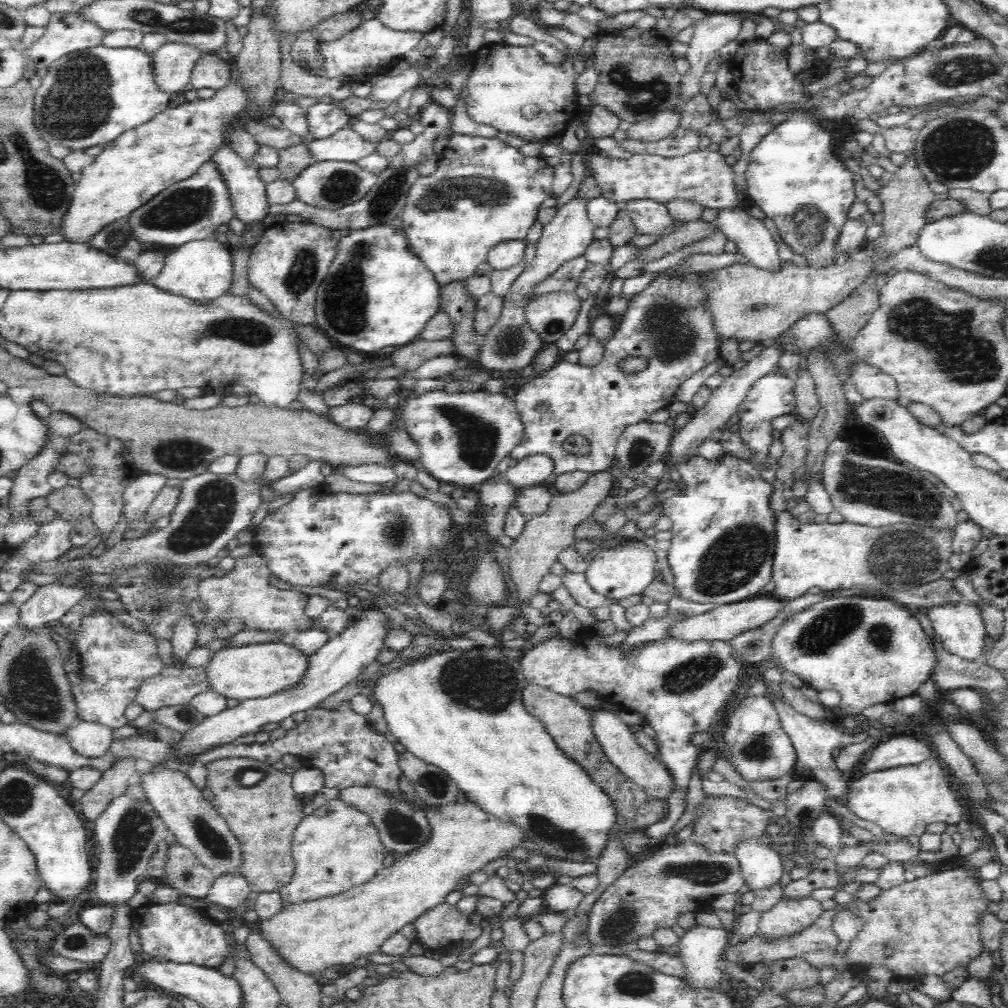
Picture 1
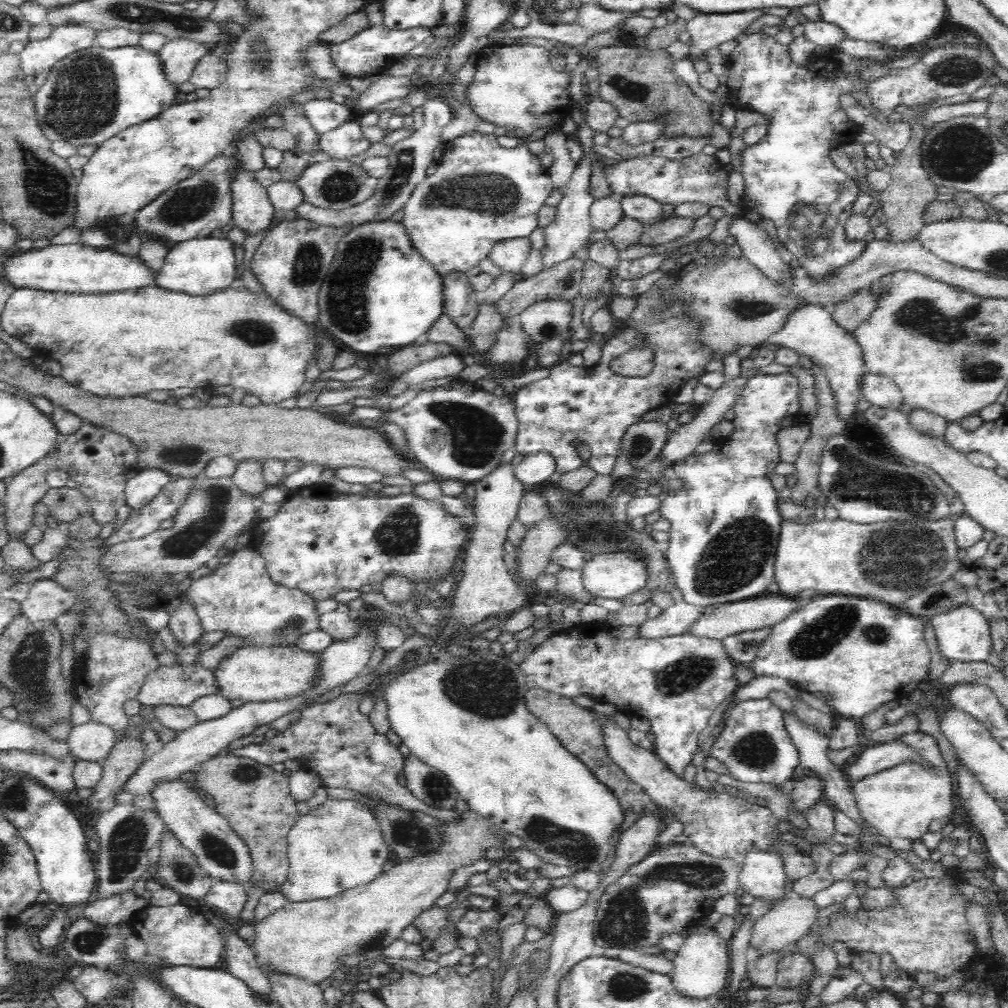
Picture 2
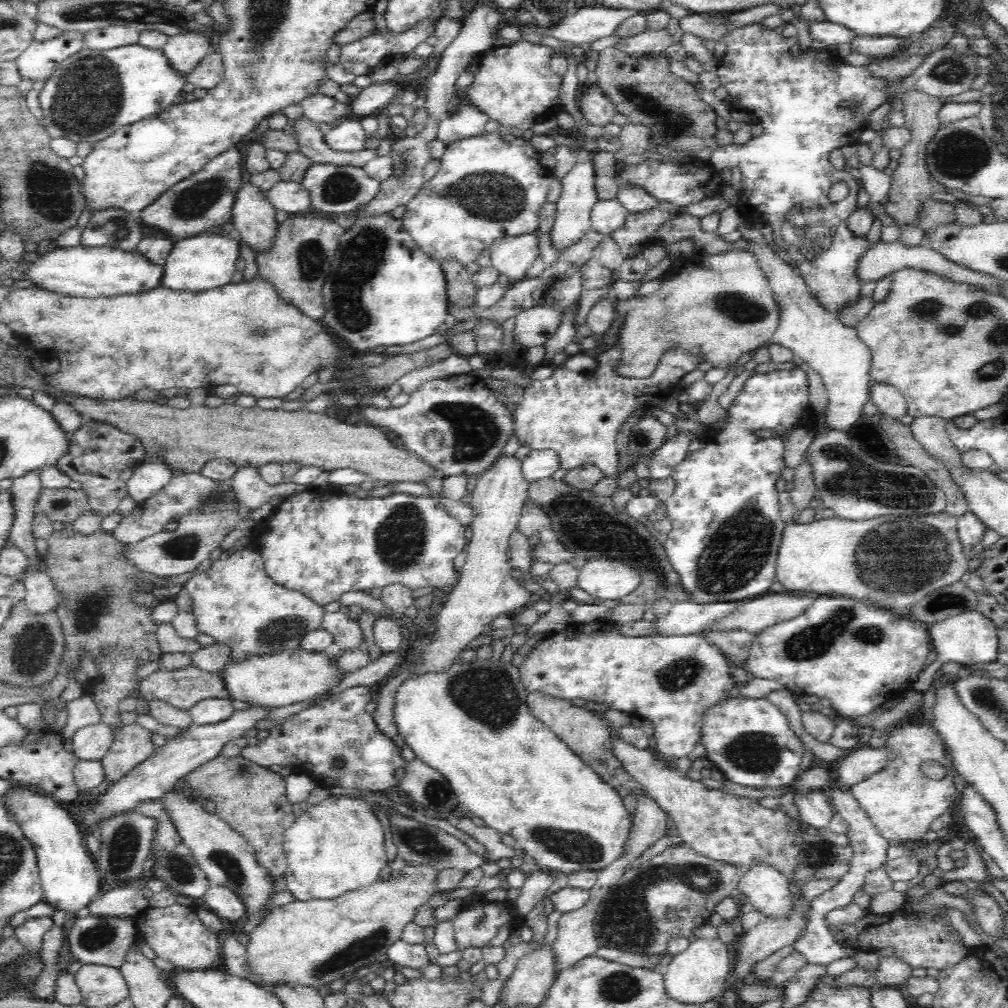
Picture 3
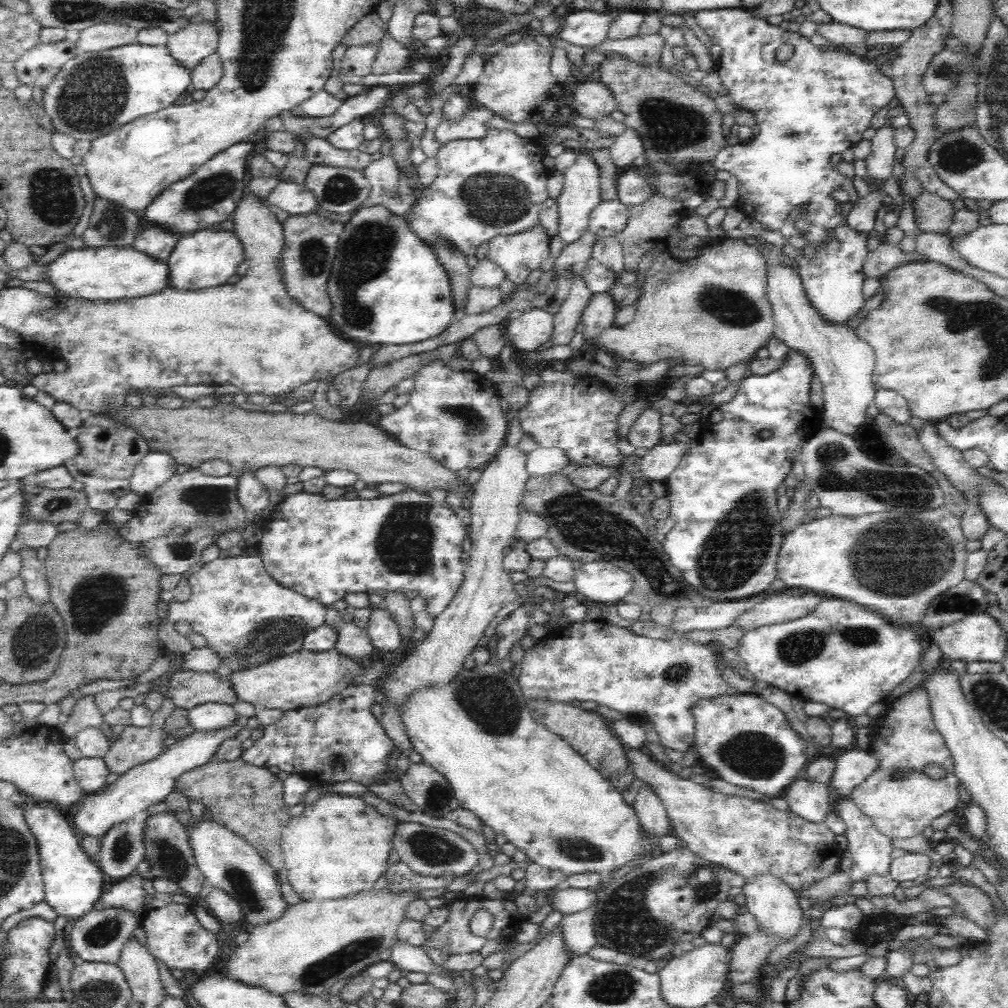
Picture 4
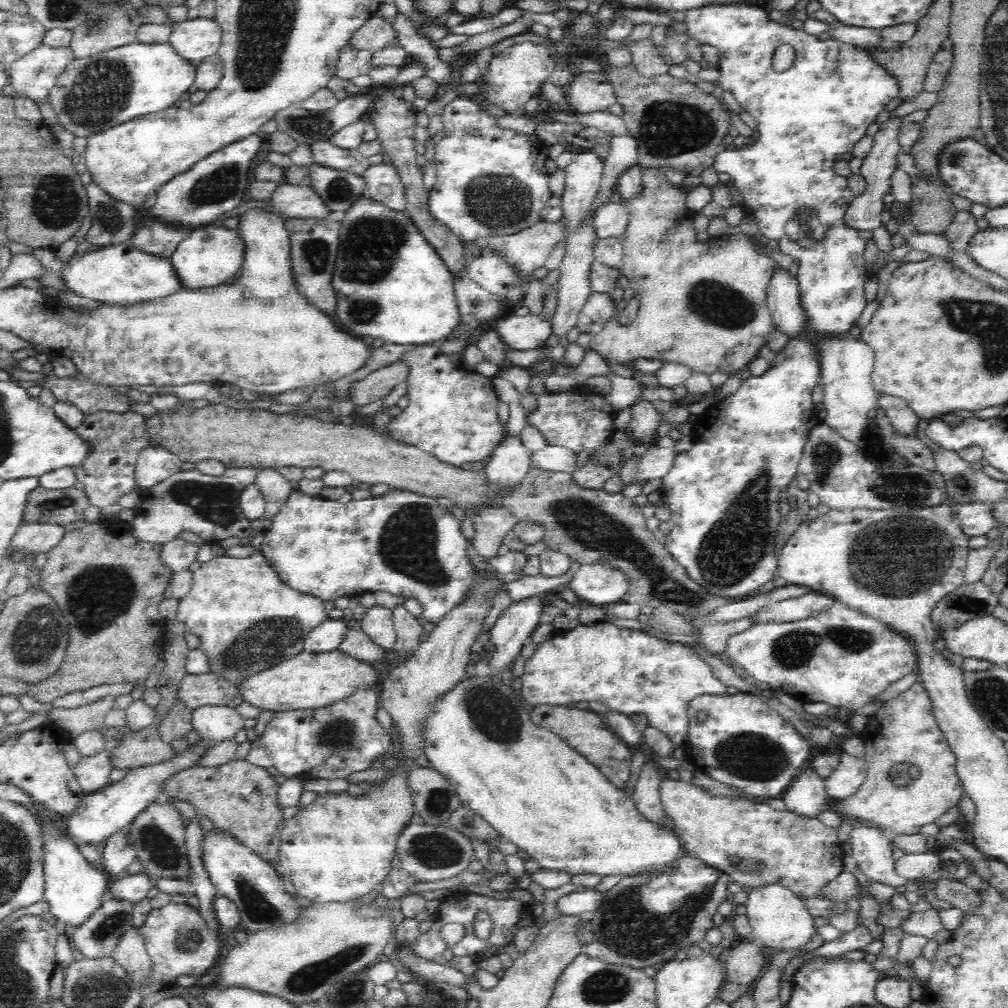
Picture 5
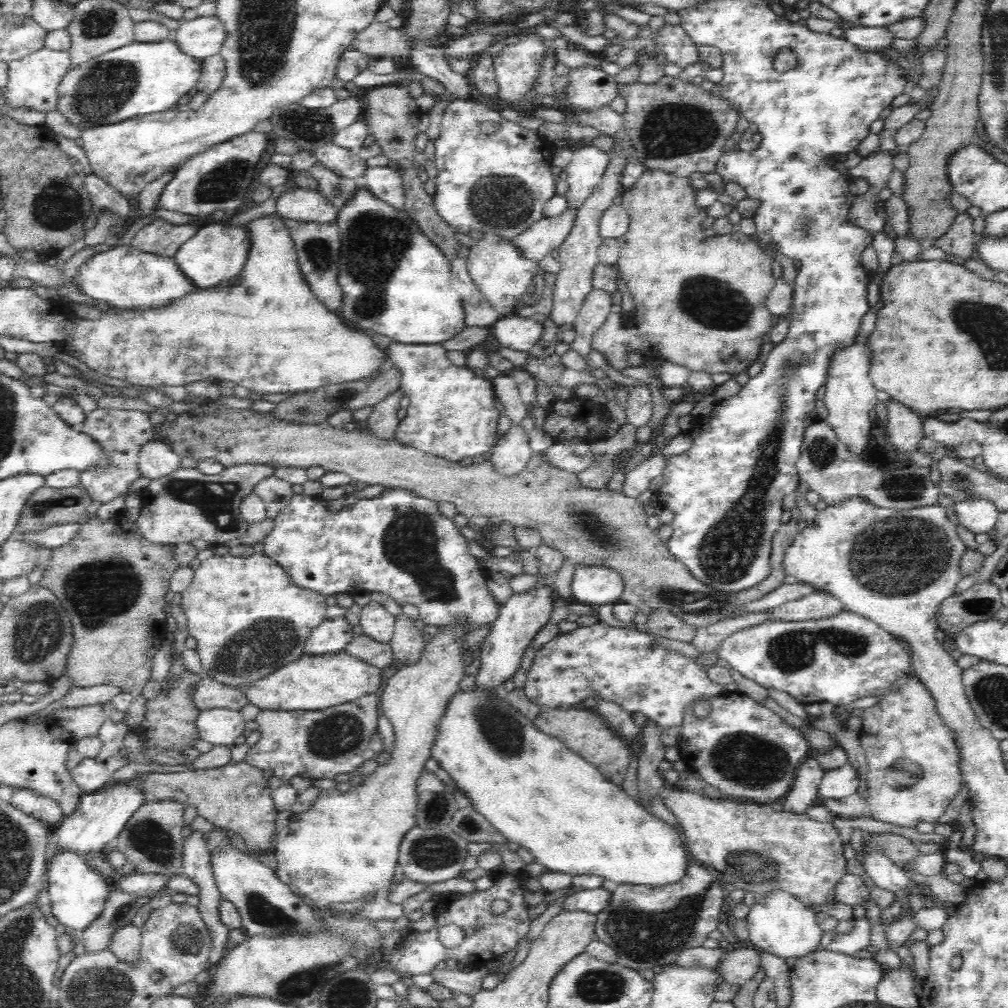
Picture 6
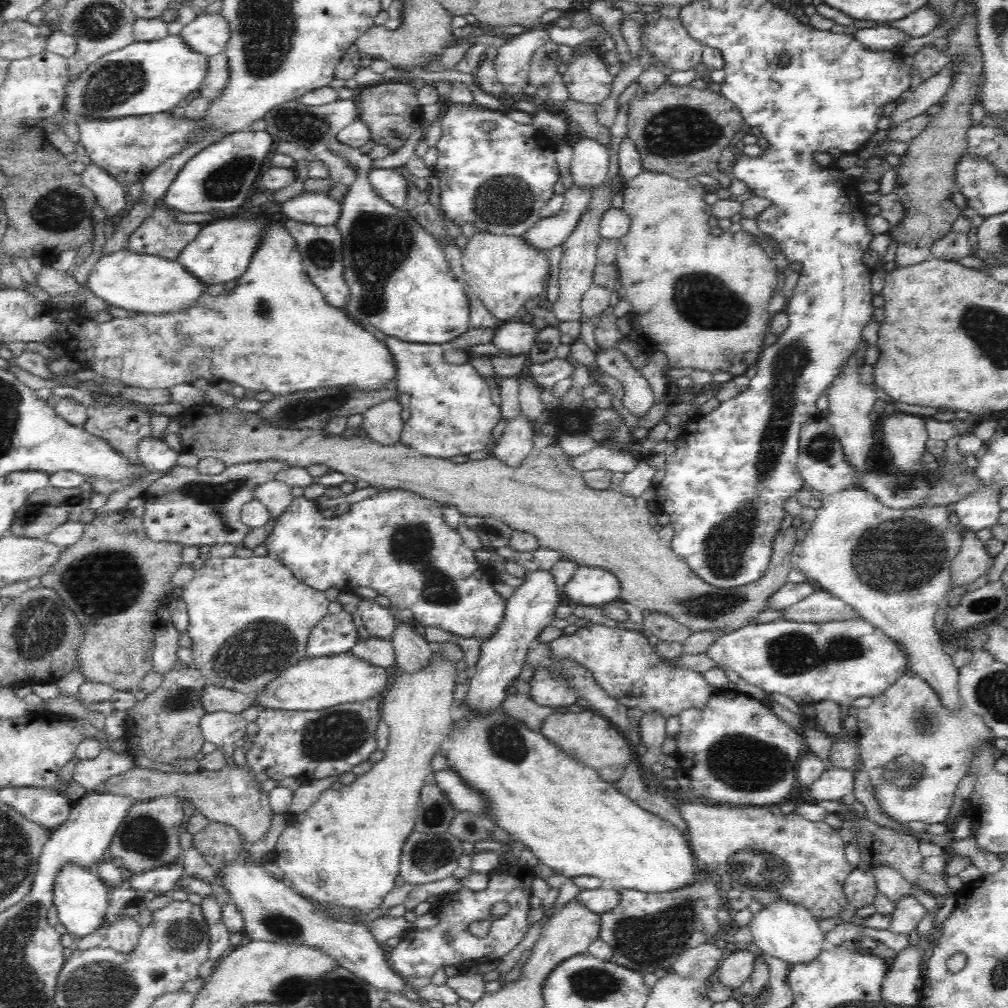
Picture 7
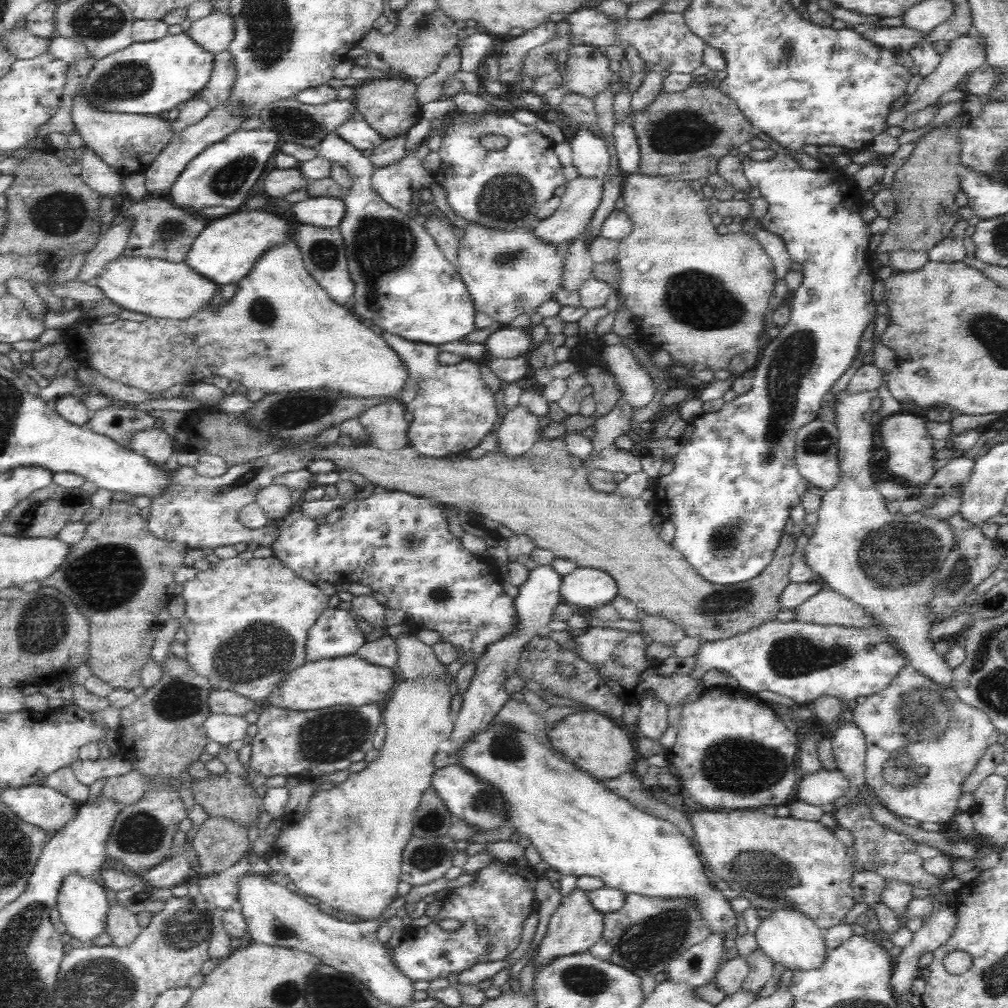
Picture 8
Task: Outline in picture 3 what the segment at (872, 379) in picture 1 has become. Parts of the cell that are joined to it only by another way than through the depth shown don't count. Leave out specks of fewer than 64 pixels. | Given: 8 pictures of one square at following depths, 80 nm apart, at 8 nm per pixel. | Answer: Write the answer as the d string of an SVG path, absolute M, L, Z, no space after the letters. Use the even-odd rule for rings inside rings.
M874 382L870 383L870 402L878 407L881 414L896 421L907 414L907 402L896 388Z

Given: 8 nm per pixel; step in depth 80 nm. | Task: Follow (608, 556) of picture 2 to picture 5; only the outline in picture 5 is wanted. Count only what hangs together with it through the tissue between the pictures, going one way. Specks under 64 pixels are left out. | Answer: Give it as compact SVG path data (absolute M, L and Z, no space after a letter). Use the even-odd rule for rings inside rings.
M583 564L569 583L582 605L604 608L622 602L629 588L624 573L609 564Z

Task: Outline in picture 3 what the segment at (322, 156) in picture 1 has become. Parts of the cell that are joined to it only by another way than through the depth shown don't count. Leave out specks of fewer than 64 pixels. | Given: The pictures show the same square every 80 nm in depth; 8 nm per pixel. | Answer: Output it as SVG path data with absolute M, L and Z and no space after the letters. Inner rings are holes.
M347 119L338 128L326 132L325 140L332 151L357 152L365 148L367 134L361 122Z

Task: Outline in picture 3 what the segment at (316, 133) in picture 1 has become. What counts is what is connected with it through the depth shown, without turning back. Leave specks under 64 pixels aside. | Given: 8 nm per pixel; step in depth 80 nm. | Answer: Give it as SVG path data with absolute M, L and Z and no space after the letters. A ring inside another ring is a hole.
M322 93L313 94L301 104L304 117L314 125L338 121L347 112L347 103L337 102L334 97Z

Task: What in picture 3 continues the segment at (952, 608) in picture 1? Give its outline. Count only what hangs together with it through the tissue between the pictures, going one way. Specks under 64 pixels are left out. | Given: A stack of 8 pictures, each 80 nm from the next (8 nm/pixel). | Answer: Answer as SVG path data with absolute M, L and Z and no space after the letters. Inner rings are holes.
M962 612L958 616L952 616L948 620L942 620L938 624L929 626L929 637L937 652L937 659L928 668L917 675L913 682L912 690L924 693L931 690L932 682L940 674L940 668L948 662L960 662L960 664L970 666L972 664L986 664L994 662L998 658L998 646L1000 646L1000 629L994 623L983 616L980 612Z

